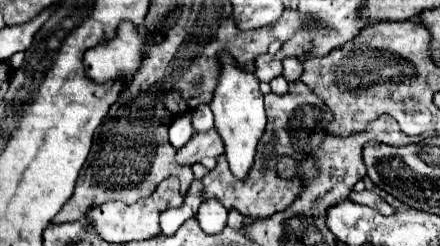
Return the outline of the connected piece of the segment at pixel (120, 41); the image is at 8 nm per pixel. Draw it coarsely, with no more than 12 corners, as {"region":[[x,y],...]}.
{"region":[[120,25],[112,41],[84,55],[96,83],[132,79],[146,37],[134,25]]}

